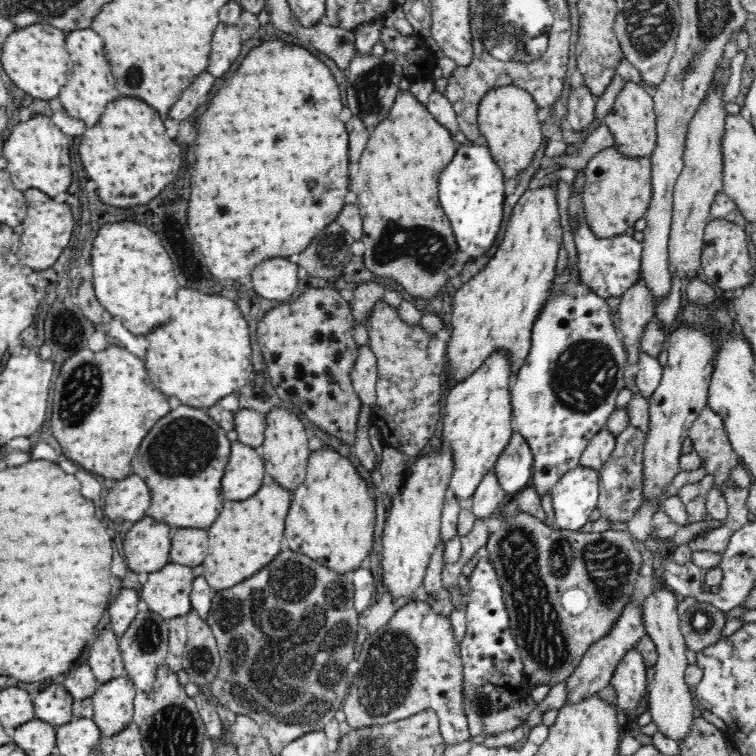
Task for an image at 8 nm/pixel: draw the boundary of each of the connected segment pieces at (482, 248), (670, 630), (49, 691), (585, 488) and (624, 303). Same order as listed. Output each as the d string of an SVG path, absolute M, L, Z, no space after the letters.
M464 144L457 148L452 162L440 174L440 204L450 218L452 231L471 262L487 252L498 236L505 200L503 171L486 146Z
M668 586L653 592L643 601L642 612L643 627L654 642L658 654L656 674L649 684L649 698L645 709L650 711L653 723L666 738L684 741L692 732L695 718L694 698L685 680L685 671L689 665L686 658L685 636L681 634L679 604L673 590Z
M52 684L44 689L33 701L36 718L58 728L72 720L73 696L62 684Z
M579 464L556 482L551 496L557 526L564 530L579 530L590 522L590 514L598 506L597 471Z
M641 278L622 294L617 313L620 317L617 329L623 334L628 363L637 365L644 328L655 318L655 298Z

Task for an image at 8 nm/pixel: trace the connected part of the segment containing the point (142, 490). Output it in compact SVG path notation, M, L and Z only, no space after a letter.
M128 476L120 482L116 482L110 492L106 494L104 502L104 514L112 520L128 520L128 522L138 522L146 516L146 508L150 506L150 490L146 488L144 480L140 476Z

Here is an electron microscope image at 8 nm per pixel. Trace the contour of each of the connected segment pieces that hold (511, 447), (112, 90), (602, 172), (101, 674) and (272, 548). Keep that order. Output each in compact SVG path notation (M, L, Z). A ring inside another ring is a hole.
M518 432L510 436L508 446L494 465L494 472L502 490L514 494L526 489L532 476L533 454L526 439Z
M90 28L86 30L74 30L66 38L66 48L70 50L70 58L74 60L74 74L70 76L68 84L60 90L58 98L68 116L86 122L86 126L94 126L106 104L116 100L120 92L116 90L116 80L108 78L110 76L110 64L104 58L104 40Z
M612 146L598 152L585 168L582 204L585 221L598 238L622 235L648 212L652 200L652 161L650 157L630 158Z
M112 630L100 632L88 648L88 664L100 684L126 676L119 649L119 637Z
M275 480L272 484L262 484L260 490L254 496L244 501L230 501L225 499L224 508L220 516L214 520L214 524L207 529L209 552L203 562L203 576L208 584L216 591L232 588L240 584L242 580L254 576L258 570L262 570L266 564L281 551L280 541L285 529L285 518L289 511L292 500L292 492L282 488Z

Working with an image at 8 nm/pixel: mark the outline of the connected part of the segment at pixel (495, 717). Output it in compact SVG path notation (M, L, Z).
M529 695L526 700L516 702L502 710L502 712L491 712L482 718L484 734L497 736L502 732L513 731L519 725L522 725L531 711L536 707L536 702Z

